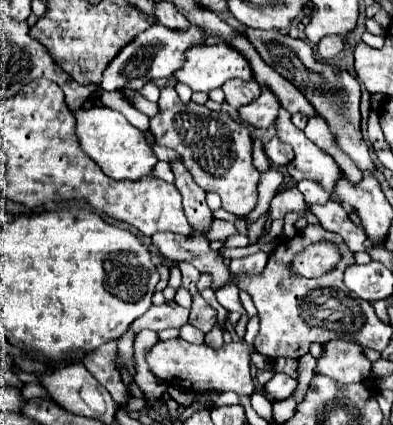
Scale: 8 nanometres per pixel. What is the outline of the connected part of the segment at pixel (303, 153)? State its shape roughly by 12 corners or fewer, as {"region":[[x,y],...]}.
{"region":[[280,109],[278,137],[292,145],[294,159],[286,171],[296,181],[316,181],[332,193],[342,171],[290,113]]}

